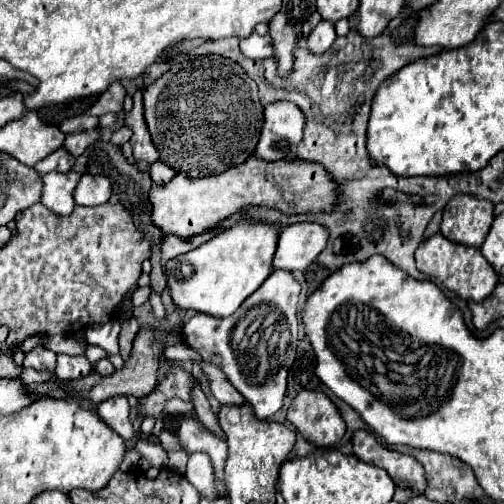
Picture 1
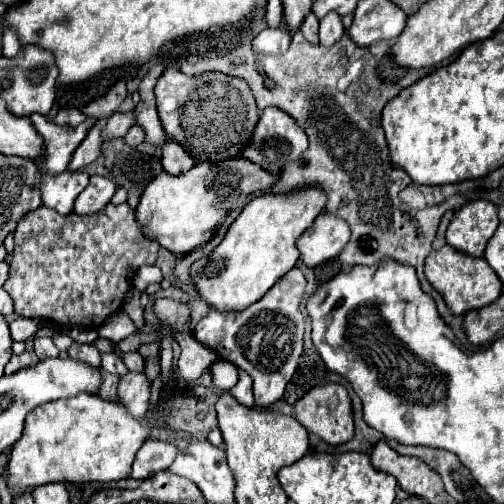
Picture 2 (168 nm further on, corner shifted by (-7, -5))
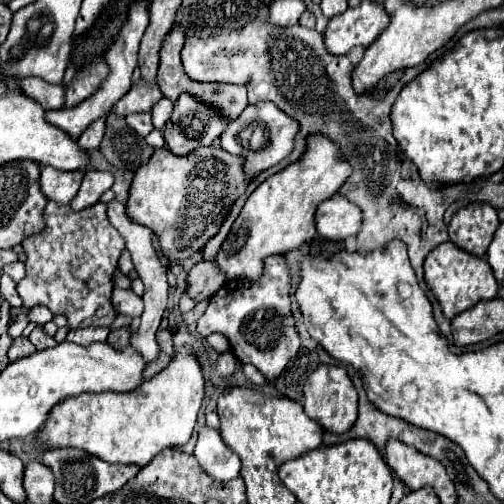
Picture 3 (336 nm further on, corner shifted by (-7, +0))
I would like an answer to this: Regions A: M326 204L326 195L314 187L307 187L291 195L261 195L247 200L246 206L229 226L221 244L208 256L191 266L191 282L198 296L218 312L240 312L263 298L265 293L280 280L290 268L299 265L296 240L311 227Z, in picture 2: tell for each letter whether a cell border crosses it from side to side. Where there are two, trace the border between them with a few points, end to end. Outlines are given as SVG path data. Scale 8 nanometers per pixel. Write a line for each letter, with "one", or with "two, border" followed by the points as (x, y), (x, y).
A: one

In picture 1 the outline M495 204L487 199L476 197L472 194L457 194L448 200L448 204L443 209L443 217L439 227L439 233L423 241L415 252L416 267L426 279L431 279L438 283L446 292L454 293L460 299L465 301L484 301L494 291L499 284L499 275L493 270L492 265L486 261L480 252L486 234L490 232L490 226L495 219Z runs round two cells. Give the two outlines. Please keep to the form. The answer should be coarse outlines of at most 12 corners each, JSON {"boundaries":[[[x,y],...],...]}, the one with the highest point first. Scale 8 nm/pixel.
{"boundaries":[[[457,194],[443,209],[439,233],[481,247],[495,204]],[[440,233],[420,244],[416,267],[467,302],[484,301],[499,275],[479,248]]]}

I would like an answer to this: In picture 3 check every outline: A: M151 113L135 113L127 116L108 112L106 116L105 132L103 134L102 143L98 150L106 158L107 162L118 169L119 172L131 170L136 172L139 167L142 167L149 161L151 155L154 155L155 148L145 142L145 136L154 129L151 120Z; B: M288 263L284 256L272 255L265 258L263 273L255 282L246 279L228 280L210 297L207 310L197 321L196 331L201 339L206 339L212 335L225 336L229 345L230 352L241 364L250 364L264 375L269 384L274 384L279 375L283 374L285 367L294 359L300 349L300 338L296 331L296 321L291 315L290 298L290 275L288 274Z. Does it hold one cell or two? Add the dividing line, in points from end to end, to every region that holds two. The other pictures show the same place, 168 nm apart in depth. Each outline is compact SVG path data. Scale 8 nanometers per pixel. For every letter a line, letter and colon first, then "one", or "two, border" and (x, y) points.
A: two, border (125, 116), (125, 121), (143, 138)
B: one

